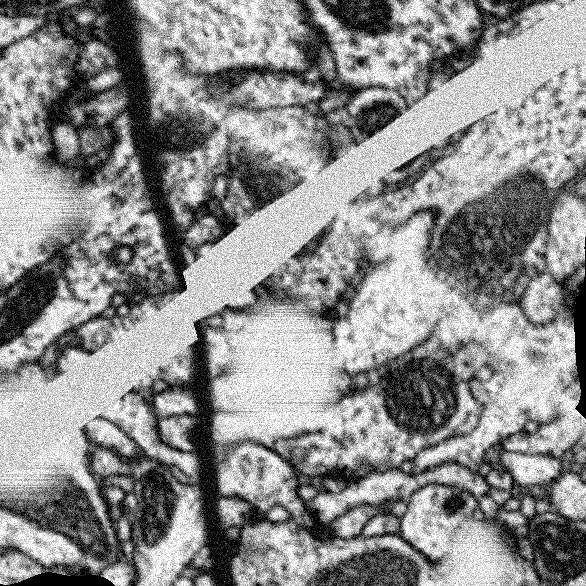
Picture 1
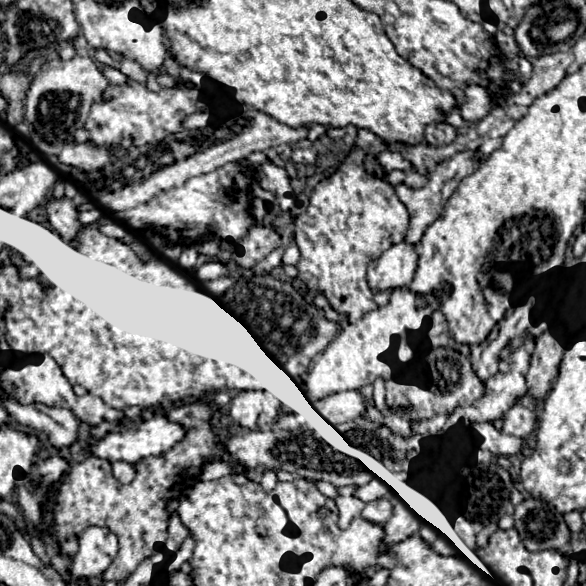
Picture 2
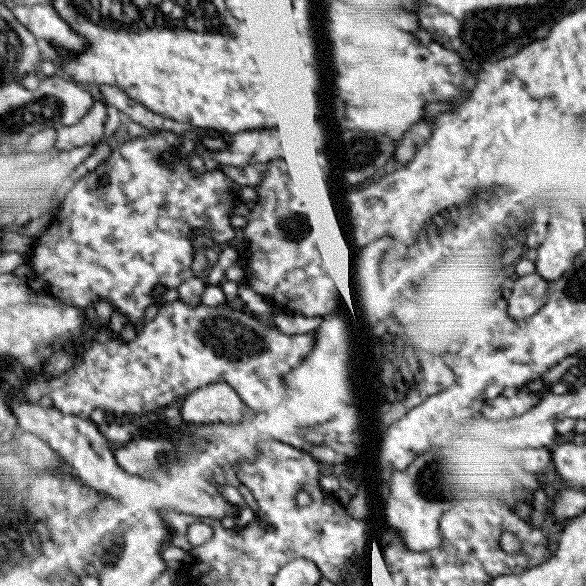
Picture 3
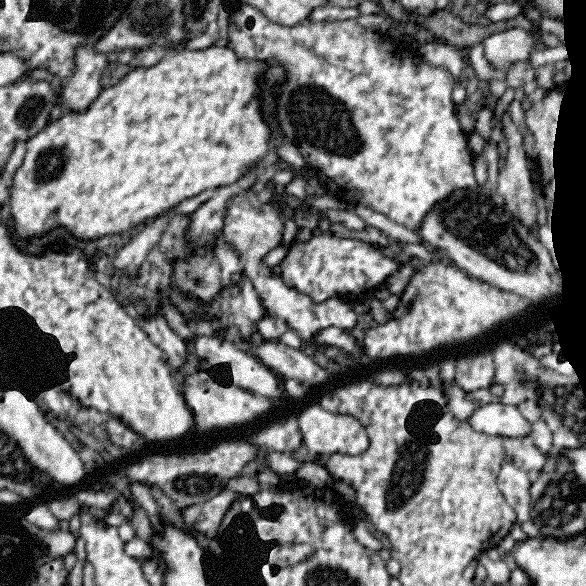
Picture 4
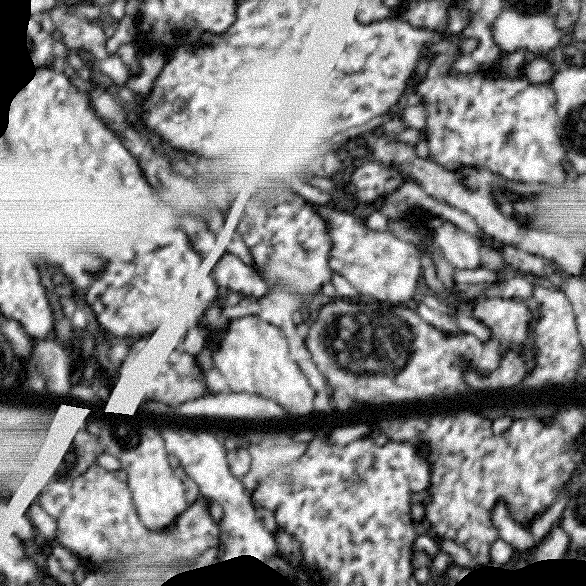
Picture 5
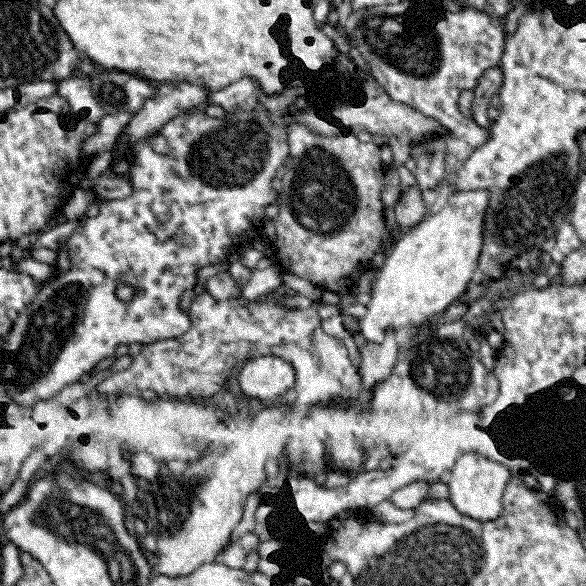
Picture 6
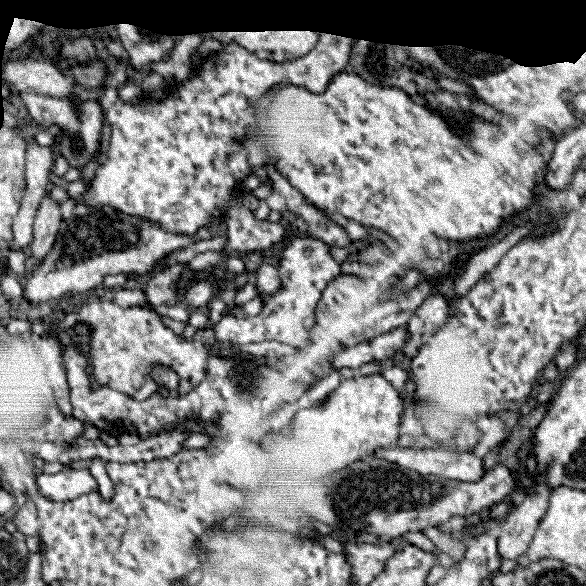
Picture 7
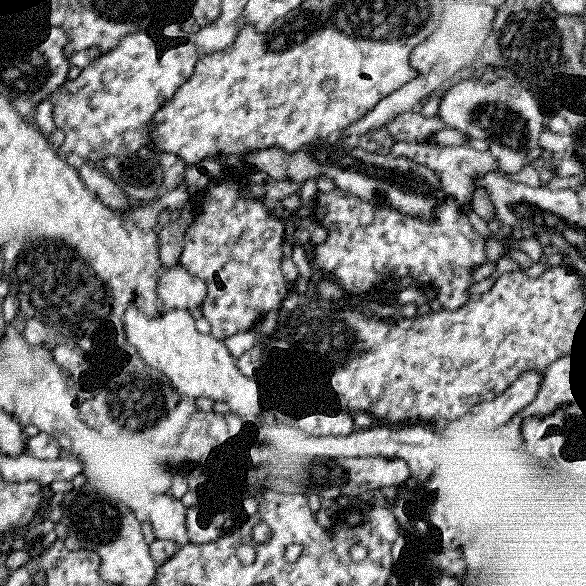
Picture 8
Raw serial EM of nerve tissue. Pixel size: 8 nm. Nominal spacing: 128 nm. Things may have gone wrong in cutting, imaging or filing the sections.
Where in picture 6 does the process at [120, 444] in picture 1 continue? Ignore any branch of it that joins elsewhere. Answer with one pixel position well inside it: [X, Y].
[144, 467]

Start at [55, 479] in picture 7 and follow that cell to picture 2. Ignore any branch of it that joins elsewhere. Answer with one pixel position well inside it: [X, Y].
[153, 438]

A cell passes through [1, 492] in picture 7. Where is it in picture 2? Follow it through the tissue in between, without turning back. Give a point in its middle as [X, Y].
[0, 456]

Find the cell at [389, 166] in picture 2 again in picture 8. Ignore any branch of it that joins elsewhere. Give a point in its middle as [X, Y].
[75, 265]

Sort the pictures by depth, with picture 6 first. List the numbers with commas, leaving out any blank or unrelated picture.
6, 1, 3, 8, 2, 5, 7, 4

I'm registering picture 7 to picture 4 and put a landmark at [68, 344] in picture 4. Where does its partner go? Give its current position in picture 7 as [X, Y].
[508, 360]

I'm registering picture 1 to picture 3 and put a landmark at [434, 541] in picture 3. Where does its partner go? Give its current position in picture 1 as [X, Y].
[437, 571]

